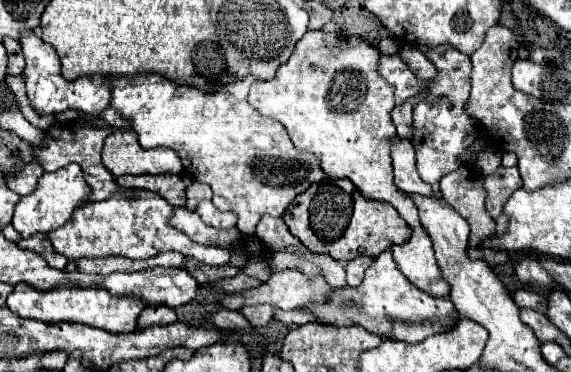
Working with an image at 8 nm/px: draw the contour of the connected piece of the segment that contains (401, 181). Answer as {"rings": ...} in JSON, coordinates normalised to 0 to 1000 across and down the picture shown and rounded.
{"rings":[[[688,374],[685,395],[685,427],[692,454],[692,497],[711,519],[730,519],[736,524],[772,532],[767,505],[744,492],[727,454],[727,395],[716,374]]]}

